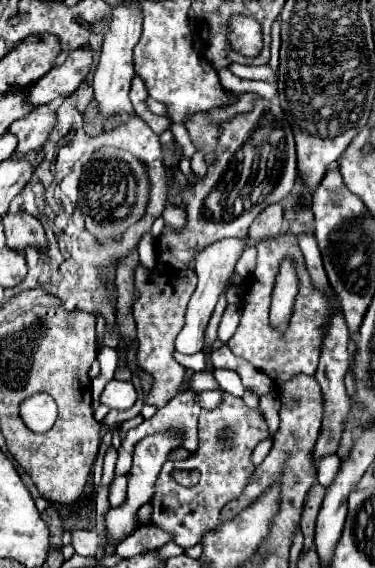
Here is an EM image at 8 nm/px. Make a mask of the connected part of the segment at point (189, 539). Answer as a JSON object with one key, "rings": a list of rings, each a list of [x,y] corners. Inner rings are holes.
{"rings":[[[226,393],[224,401],[218,409],[202,411],[200,413],[200,425],[198,425],[198,437],[200,437],[200,449],[184,459],[184,461],[166,461],[158,481],[156,481],[156,495],[154,501],[160,503],[160,511],[156,513],[156,503],[152,501],[154,513],[152,523],[160,529],[166,529],[174,535],[174,543],[182,547],[194,547],[200,543],[200,535],[204,531],[212,531],[212,527],[218,525],[220,509],[236,499],[248,479],[254,473],[254,465],[250,461],[250,455],[254,447],[268,437],[266,421],[252,409],[244,405],[242,399]],[[176,469],[198,469],[200,471],[200,483],[192,489],[186,489],[178,485],[172,477]]]}

